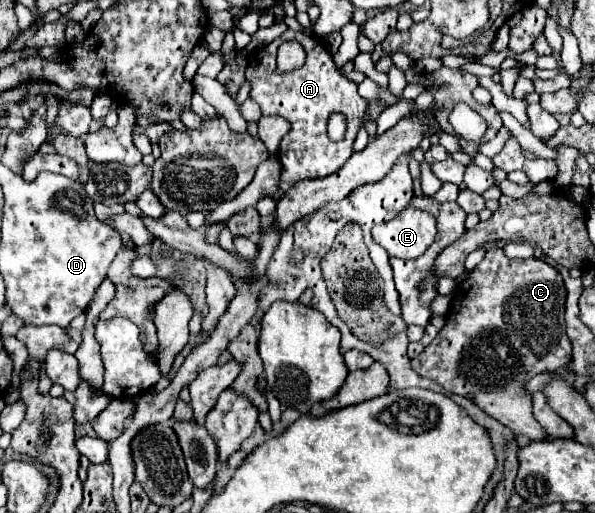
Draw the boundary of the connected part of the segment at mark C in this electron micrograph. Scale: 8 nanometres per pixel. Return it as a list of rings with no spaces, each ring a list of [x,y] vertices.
[[[499,246],[489,248],[485,258],[471,270],[471,274],[457,284],[451,300],[443,330],[437,338],[411,360],[411,368],[429,380],[441,384],[447,392],[473,400],[483,412],[509,426],[515,436],[525,442],[547,440],[547,432],[533,420],[531,392],[525,390],[527,382],[543,372],[555,372],[571,360],[571,342],[565,334],[565,286],[561,274],[539,258],[511,260]]]

